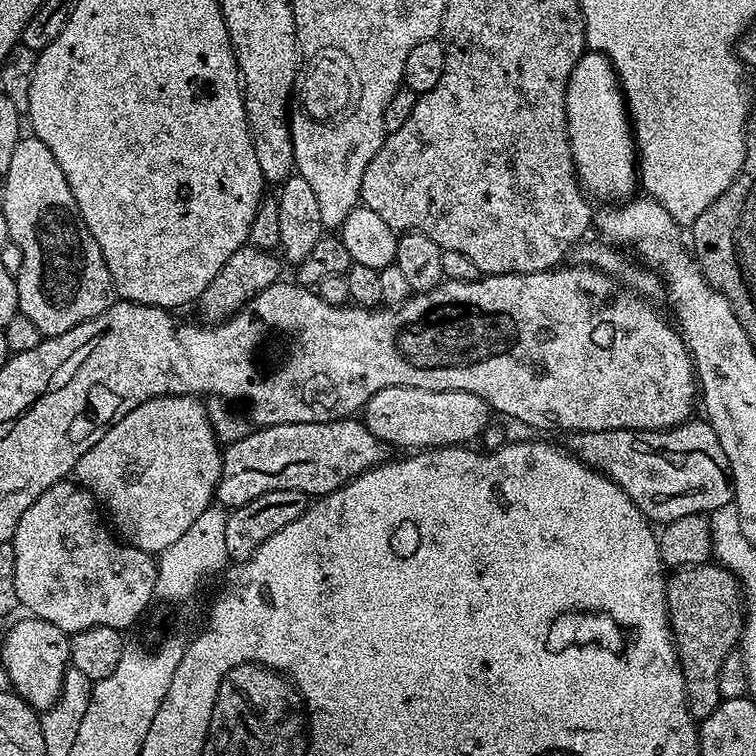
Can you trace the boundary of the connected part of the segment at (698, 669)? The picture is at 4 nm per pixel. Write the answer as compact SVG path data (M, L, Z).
M715 562L706 564L689 564L687 568L675 569L666 580L666 598L668 599L668 627L672 630L672 639L676 645L676 653L680 659L680 669L686 690L686 702L692 719L699 722L705 720L720 704L718 690L718 670L722 670L722 662L740 643L740 635L744 632L744 601L740 591L740 583L730 570L726 570Z

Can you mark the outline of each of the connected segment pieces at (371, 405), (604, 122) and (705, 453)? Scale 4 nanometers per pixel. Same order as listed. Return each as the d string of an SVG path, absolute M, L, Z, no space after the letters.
M390 386L378 390L362 409L362 423L385 444L404 450L431 450L445 446L464 446L484 432L490 409L478 394L462 390L422 390Z
M585 51L584 57L574 66L566 94L566 118L568 119L568 137L570 150L576 167L576 177L580 186L589 197L604 200L600 202L624 202L638 188L638 157L628 118L628 105L624 103L624 94L620 90L620 80L612 64L600 52Z
M689 419L677 428L653 432L573 432L567 437L566 448L595 472L609 476L649 522L663 526L678 518L715 514L727 509L734 500L722 442L718 442L711 424L696 419Z

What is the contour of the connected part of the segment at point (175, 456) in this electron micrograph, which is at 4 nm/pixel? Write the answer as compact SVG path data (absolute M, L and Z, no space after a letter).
M159 396L158 398L150 398L146 402L142 402L134 410L130 410L130 414L126 414L114 426L110 426L110 430L106 430L106 434L98 441L94 442L94 446L90 446L90 450L86 450L86 454L82 454L82 458L78 458L74 480L79 487L83 488L85 493L91 494L98 501L101 509L112 519L111 527L122 537L123 543L133 544L140 552L149 554L159 554L166 550L166 546L174 546L181 543L185 539L184 536L200 519L204 516L204 511L211 504L214 504L216 494L216 483L220 480L220 461L222 459L222 444L217 439L217 434L212 428L211 418L208 416L208 408L205 407L195 396Z

